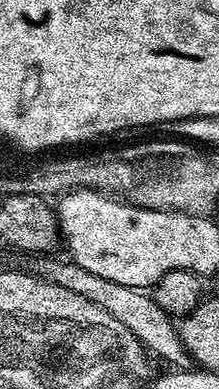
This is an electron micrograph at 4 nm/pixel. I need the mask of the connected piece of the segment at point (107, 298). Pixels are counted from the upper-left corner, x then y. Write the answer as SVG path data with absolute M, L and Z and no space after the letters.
M51 254L28 255L24 259L26 260L25 266L23 265L24 271L44 280L45 283L67 288L67 292L75 292L83 296L83 300L91 300L91 304L99 304L103 312L111 312L111 316L115 316L119 324L124 324L127 332L135 335L152 357L154 354L155 357L170 362L168 364L170 367L179 370L194 369L194 360L184 346L180 329L175 325L174 319L163 308L159 308L152 293L127 284L115 284L114 281L104 280L101 276L95 276L85 268L80 268L72 260L53 257L55 256Z

